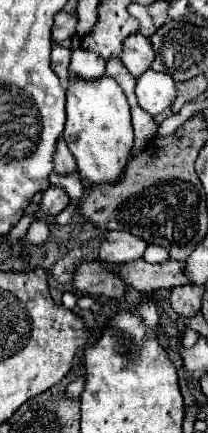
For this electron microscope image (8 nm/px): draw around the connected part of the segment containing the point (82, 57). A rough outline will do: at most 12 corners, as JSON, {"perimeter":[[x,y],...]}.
{"perimeter":[[75,49],[69,73],[83,79],[105,75],[105,59]]}

